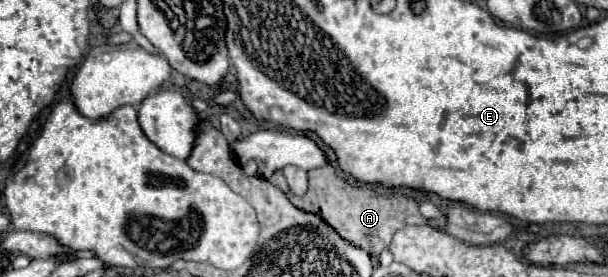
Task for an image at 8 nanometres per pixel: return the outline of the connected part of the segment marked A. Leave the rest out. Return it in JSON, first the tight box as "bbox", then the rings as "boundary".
{"bbox":[270,165,428,257],"boundary":[[[328,165],[318,167],[318,169],[310,169],[308,175],[310,175],[310,187],[308,187],[308,193],[304,197],[294,197],[288,191],[286,181],[282,177],[282,171],[276,171],[270,177],[270,181],[272,181],[272,185],[286,191],[286,197],[290,199],[292,205],[296,205],[298,209],[302,209],[306,213],[320,215],[344,241],[348,241],[356,247],[362,247],[364,251],[368,251],[374,257],[378,257],[382,251],[390,249],[392,235],[398,229],[402,229],[404,225],[426,225],[428,223],[420,215],[418,203],[414,199],[408,199],[404,195],[382,197],[372,187],[352,187],[344,179],[340,179],[334,173],[334,169]]]}

